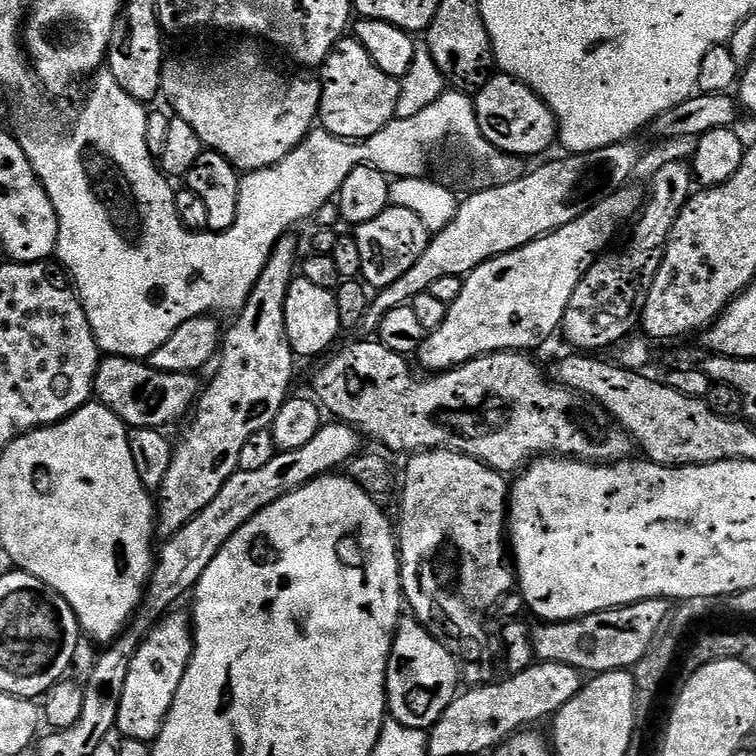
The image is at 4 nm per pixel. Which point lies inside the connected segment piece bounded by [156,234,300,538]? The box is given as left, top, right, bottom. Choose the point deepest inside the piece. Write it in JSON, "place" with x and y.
{"place":[252,381]}

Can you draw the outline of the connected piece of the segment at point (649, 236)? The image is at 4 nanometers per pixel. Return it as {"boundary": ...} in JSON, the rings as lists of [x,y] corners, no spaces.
{"boundary":[[[668,160],[652,176],[652,185],[646,188],[646,199],[642,204],[642,211],[635,221],[636,229],[632,232],[632,241],[625,252],[616,252],[613,256],[604,254],[593,263],[592,267],[574,286],[574,294],[570,294],[570,306],[566,306],[566,314],[560,323],[560,332],[570,343],[573,349],[584,354],[600,354],[603,348],[615,349],[637,331],[640,323],[640,314],[646,306],[646,298],[650,294],[650,286],[654,282],[654,274],[660,265],[660,258],[668,244],[670,234],[674,230],[674,222],[682,214],[686,202],[694,194],[694,177],[691,163],[680,160]]]}

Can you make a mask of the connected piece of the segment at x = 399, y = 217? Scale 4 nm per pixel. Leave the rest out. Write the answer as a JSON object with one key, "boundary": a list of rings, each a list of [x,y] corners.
{"boundary":[[[393,206],[378,214],[378,218],[373,218],[371,222],[359,225],[354,235],[362,257],[360,276],[363,283],[372,290],[398,282],[398,278],[402,278],[402,274],[406,274],[406,270],[410,270],[410,266],[422,258],[430,239],[430,231],[418,214],[414,214],[413,210]]]}

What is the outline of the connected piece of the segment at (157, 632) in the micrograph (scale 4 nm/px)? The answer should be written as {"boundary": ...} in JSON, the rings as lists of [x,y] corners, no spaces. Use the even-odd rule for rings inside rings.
{"boundary":[[[187,611],[175,612],[165,615],[153,627],[132,656],[130,674],[126,674],[126,687],[122,690],[122,702],[116,715],[115,731],[121,732],[123,739],[156,741],[174,702],[174,694],[178,694],[178,686],[182,686],[194,647],[194,625]]]}

